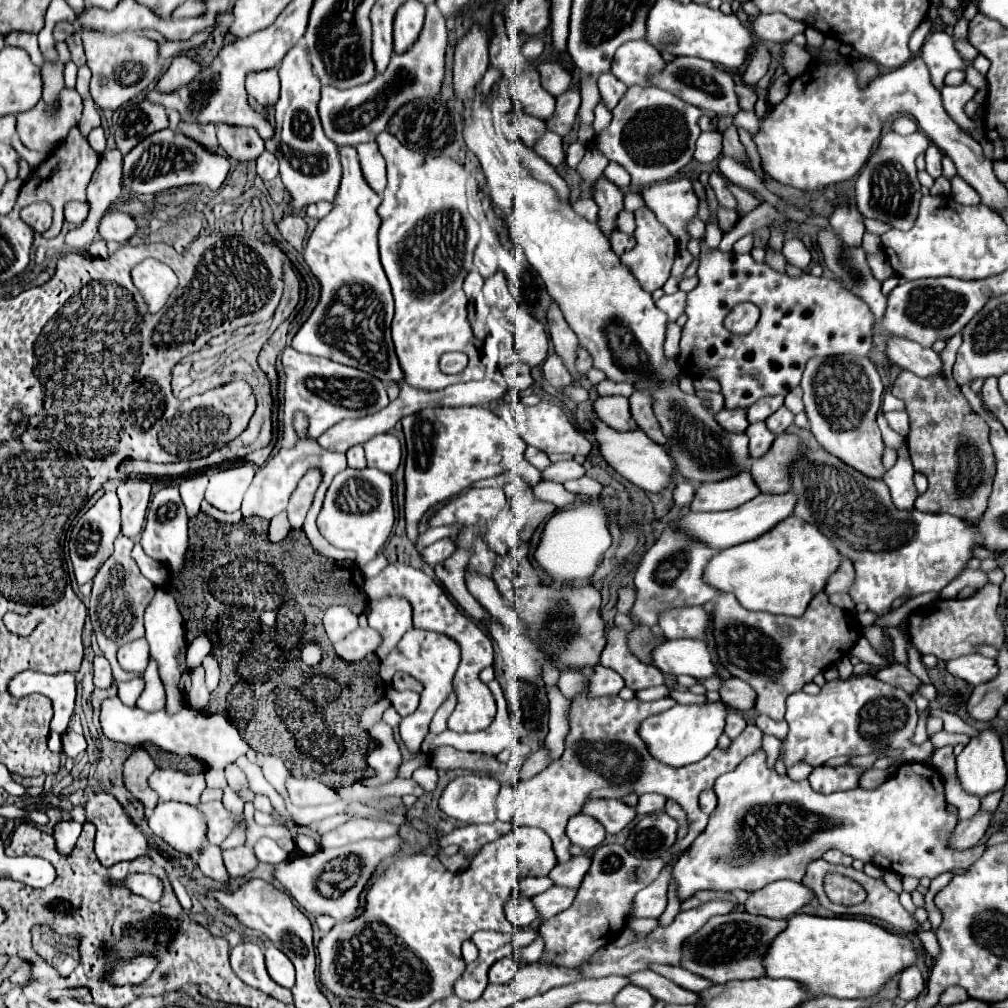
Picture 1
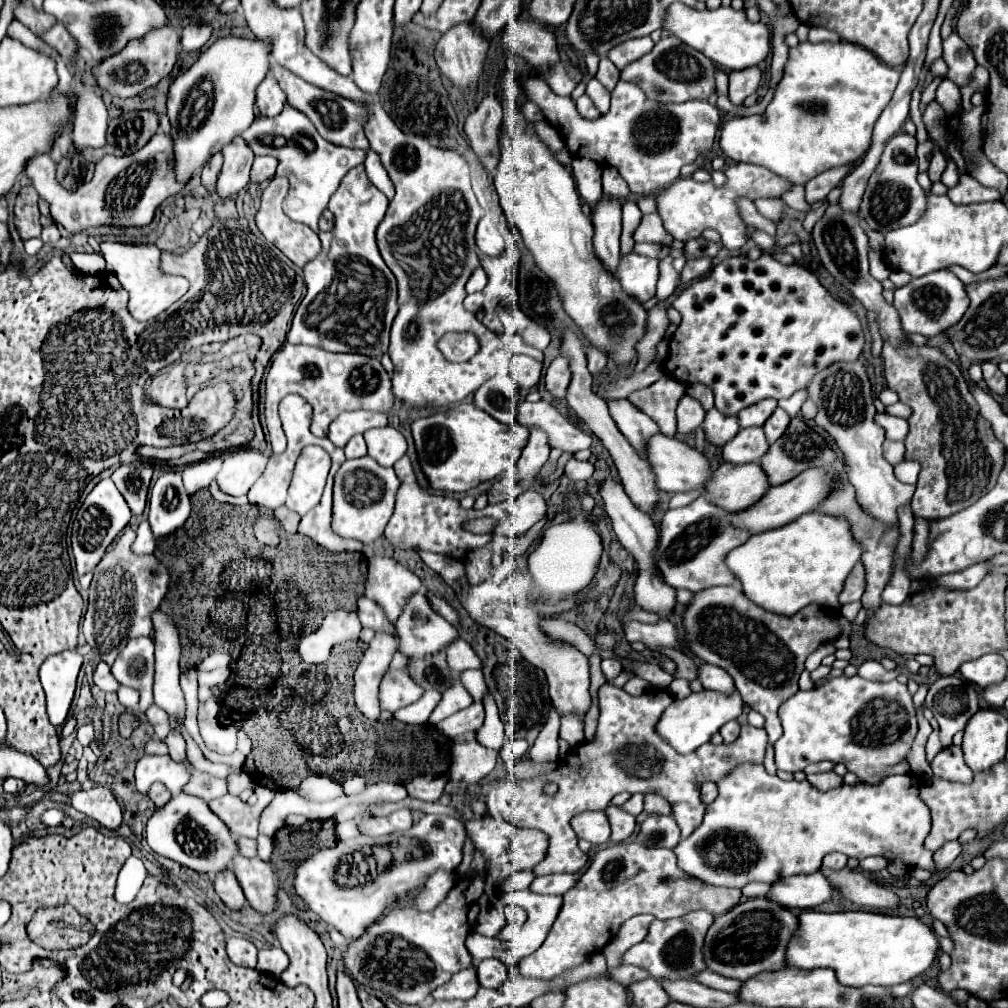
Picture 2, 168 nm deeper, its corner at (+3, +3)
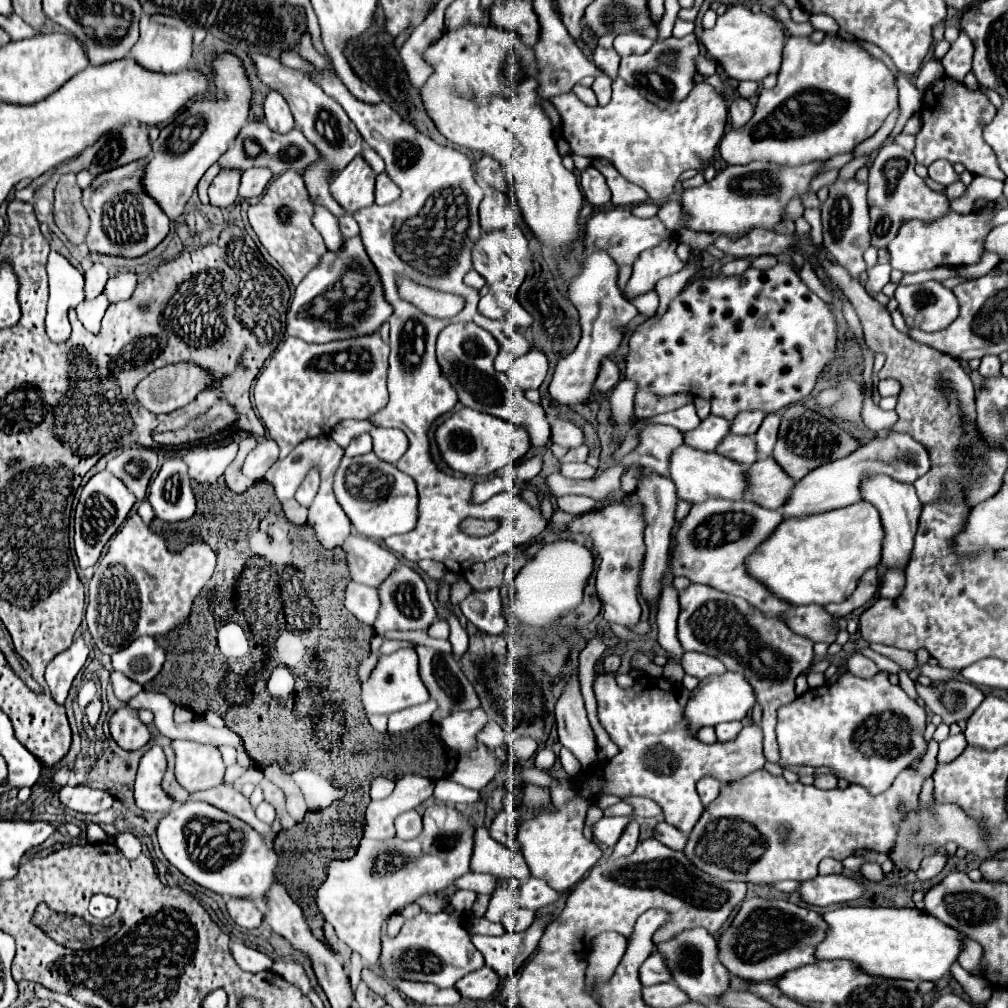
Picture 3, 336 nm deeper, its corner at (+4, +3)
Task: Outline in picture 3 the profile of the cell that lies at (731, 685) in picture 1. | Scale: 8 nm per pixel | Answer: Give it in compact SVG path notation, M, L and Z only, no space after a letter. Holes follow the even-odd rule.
M684 652L682 656L682 668L686 674L690 676L696 676L696 678L706 678L706 676L712 676L712 674L720 674L720 672L726 672L724 664L714 658L714 656L708 656L704 652Z

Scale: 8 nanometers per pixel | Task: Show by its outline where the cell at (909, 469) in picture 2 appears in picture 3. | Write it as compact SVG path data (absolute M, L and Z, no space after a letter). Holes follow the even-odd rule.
M890 430L886 438L872 438L864 446L856 448L850 456L828 462L812 470L808 476L804 476L804 480L800 480L796 488L792 490L792 496L788 504L784 504L782 512L784 512L784 518L792 518L792 516L806 516L806 514L844 508L862 500L860 482L864 480L864 476L886 474L898 482L912 484L920 476L924 476L928 470L930 470L930 456L926 446L914 440L910 434Z

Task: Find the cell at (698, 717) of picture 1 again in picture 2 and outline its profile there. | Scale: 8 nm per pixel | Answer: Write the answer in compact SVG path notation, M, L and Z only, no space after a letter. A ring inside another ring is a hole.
M711 690L693 692L691 696L687 696L683 700L675 700L661 714L659 722L655 724L655 732L679 754L689 754L689 752L697 750L699 746L707 744L711 740L711 736L719 732L719 728L723 724L727 724L729 720L735 720L741 712L743 712L743 700L737 692L733 696L725 696L721 692L711 692Z

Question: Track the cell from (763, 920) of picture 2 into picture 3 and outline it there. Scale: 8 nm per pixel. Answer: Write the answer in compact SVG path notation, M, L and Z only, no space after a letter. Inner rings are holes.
M750 898L742 902L730 928L720 938L720 962L730 970L732 976L754 980L754 982L774 982L790 970L806 964L816 964L816 946L826 938L828 924L822 914L792 904L788 900L764 900Z

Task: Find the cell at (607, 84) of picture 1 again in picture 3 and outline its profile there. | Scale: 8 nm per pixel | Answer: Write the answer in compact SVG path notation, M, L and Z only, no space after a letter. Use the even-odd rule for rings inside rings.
M596 46L596 50L594 50L594 64L600 70L604 70L612 80L618 74L618 62L620 62L620 56L618 56L618 52L614 48L606 50L602 46Z

